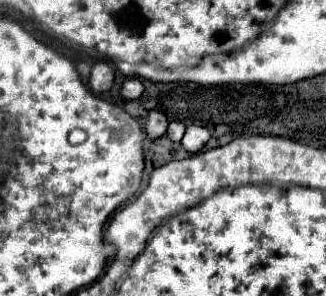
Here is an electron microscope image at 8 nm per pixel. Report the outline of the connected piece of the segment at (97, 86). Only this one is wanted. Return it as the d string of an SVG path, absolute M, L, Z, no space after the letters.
M97 61L93 67L91 67L91 77L89 77L89 87L93 93L105 93L111 89L113 85L113 67L107 63L107 61Z

